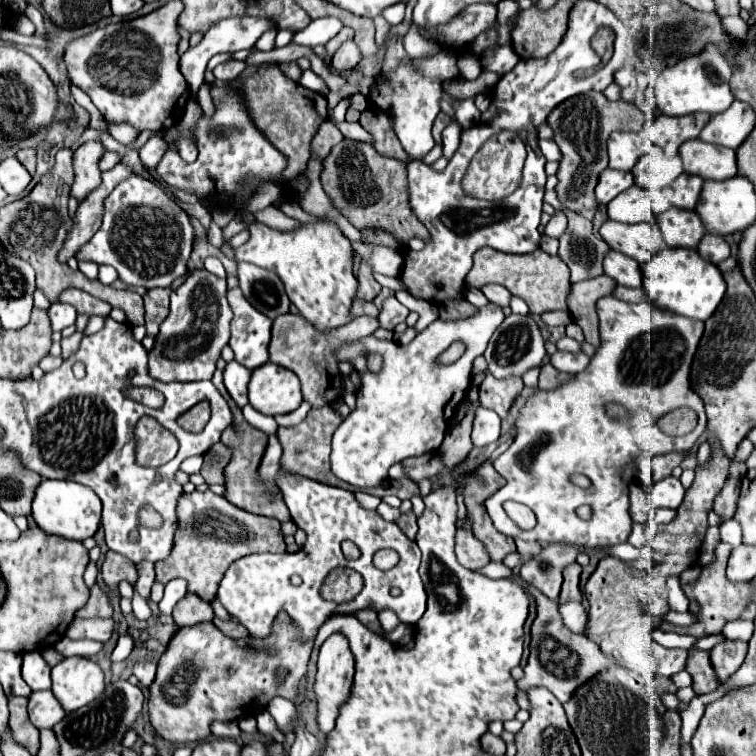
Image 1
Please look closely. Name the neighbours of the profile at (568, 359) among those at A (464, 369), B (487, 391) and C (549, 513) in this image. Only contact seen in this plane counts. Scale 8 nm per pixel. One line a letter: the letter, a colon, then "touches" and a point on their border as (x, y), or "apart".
A: apart
B: apart
C: touches (584, 369)

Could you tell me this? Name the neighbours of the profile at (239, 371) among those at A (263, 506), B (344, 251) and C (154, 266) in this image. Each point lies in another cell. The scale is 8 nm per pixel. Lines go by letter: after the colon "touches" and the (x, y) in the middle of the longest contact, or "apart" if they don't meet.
A: touches (228, 391)
B: apart
C: apart

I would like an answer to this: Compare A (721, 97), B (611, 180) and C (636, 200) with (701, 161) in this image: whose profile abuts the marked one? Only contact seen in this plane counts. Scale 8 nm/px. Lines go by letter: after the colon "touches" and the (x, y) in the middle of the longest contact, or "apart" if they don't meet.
A: apart
B: apart
C: apart

